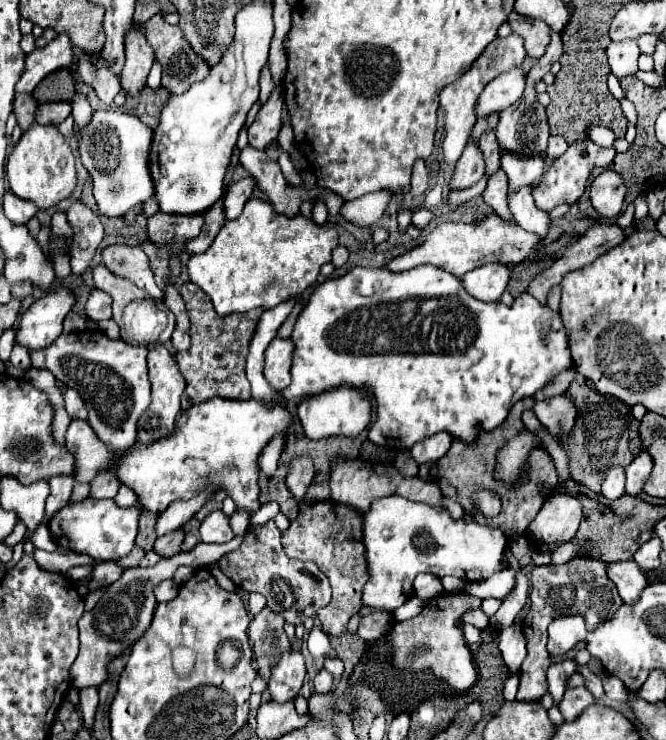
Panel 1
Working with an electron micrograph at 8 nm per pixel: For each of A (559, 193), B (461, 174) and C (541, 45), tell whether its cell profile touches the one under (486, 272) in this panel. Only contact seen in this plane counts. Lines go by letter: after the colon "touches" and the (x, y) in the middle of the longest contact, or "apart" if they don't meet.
A: apart
B: apart
C: apart

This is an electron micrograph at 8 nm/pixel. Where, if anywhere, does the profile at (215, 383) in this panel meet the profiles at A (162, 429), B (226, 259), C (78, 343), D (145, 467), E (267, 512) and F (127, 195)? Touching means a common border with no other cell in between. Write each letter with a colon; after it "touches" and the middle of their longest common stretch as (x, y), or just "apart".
A: touches (183, 378)
B: touches (214, 306)
C: apart
D: touches (215, 397)
E: apart
F: apart

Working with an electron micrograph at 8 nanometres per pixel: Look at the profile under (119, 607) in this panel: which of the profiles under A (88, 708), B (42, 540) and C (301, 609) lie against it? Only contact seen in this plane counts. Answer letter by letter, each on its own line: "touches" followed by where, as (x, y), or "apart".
A: touches (89, 686)
B: apart
C: touches (232, 550)

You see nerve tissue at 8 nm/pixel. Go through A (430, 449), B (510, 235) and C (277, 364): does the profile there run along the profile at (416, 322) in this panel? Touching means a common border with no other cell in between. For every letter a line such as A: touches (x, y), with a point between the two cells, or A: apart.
A: touches (432, 435)
B: touches (424, 264)
C: touches (290, 366)

